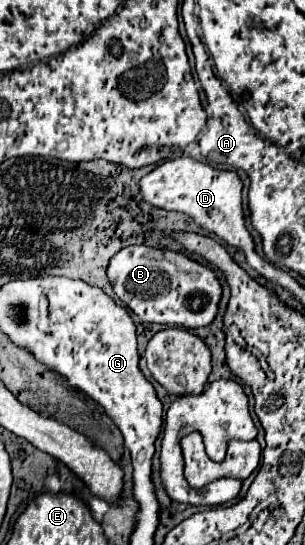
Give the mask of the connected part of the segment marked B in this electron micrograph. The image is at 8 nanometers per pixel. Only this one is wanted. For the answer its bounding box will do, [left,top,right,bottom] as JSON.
[106,245,222,329]

